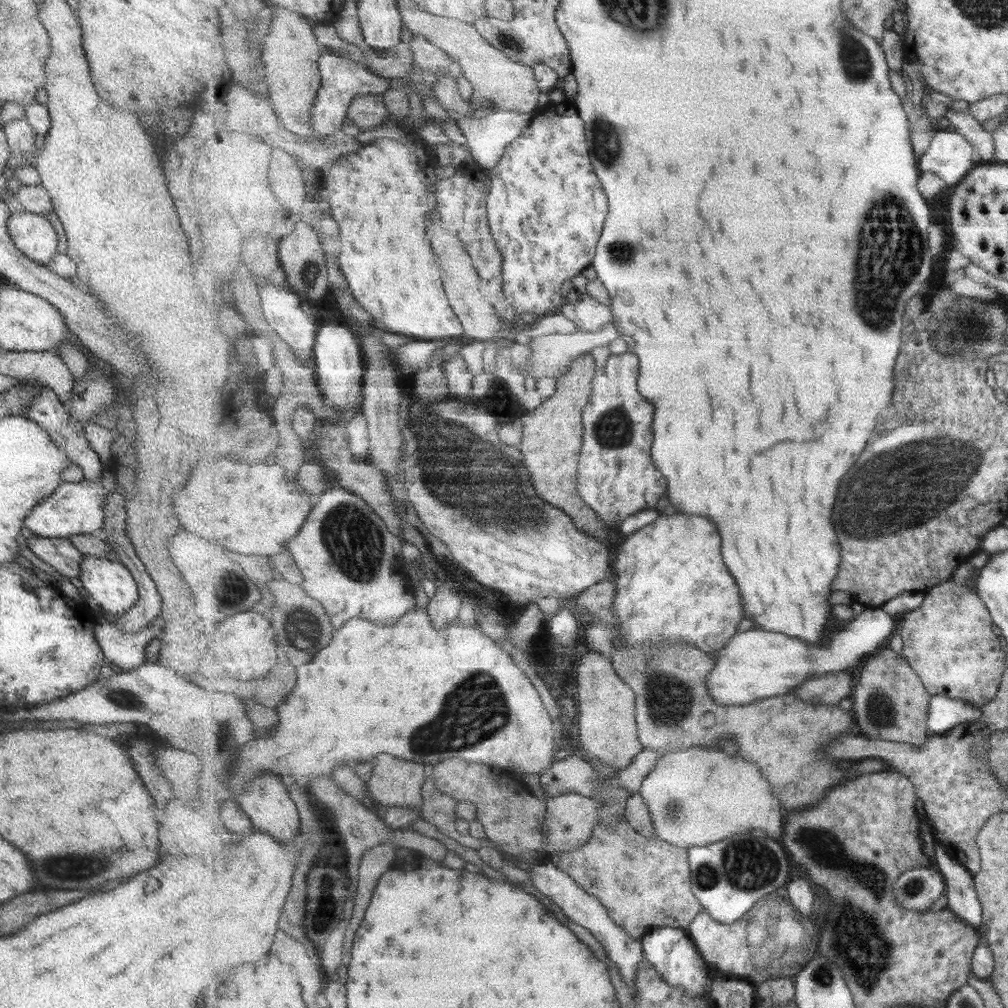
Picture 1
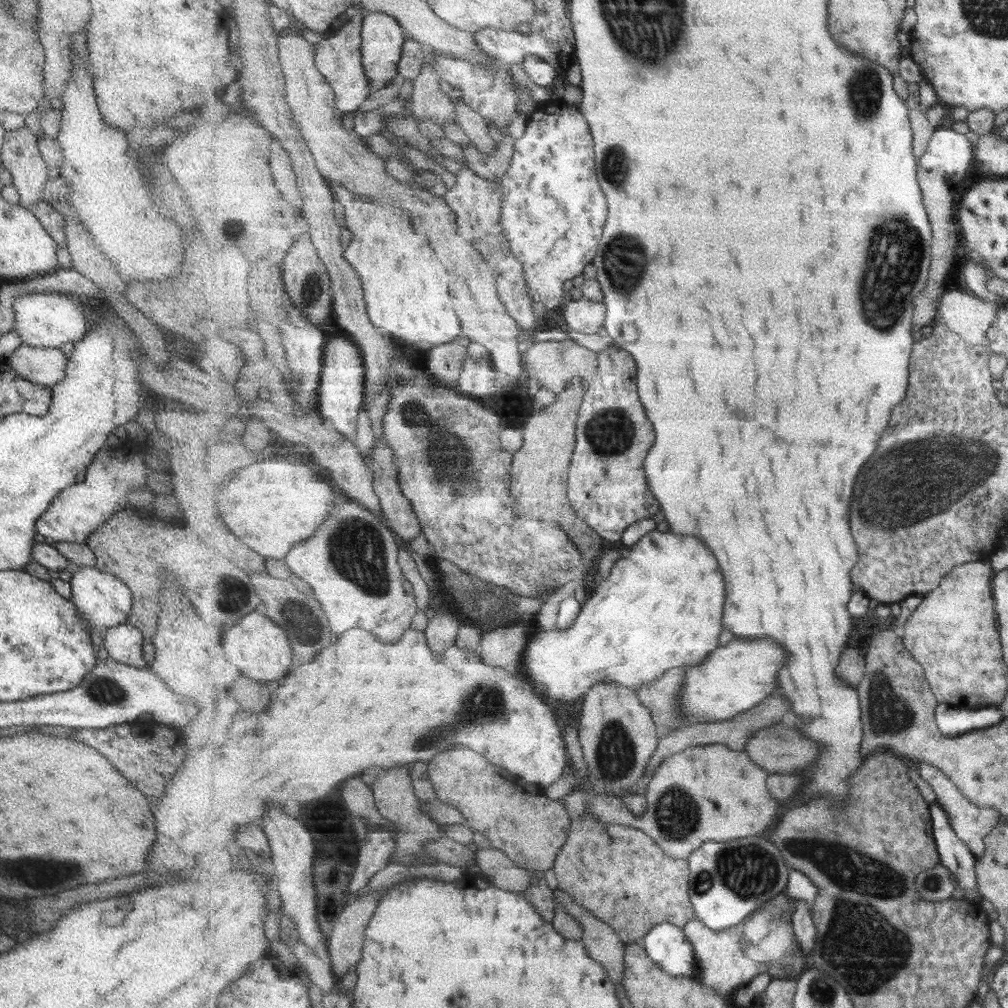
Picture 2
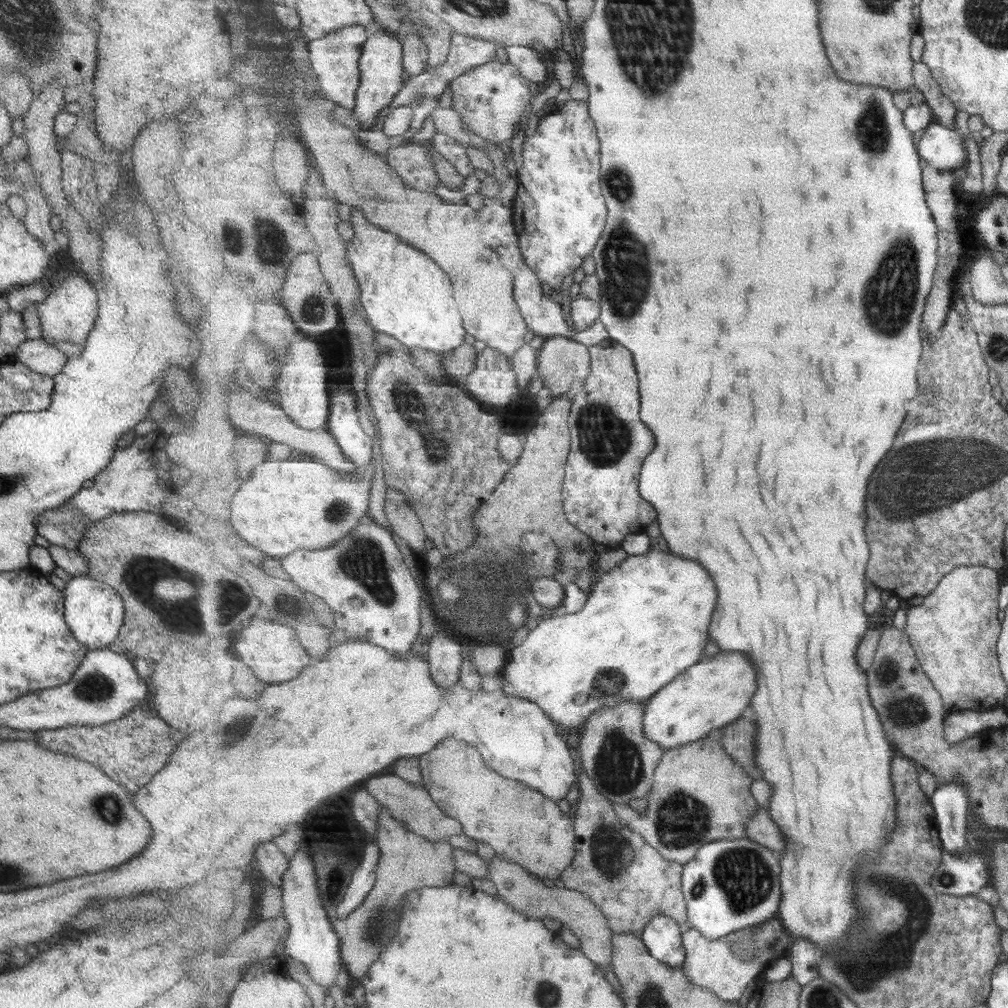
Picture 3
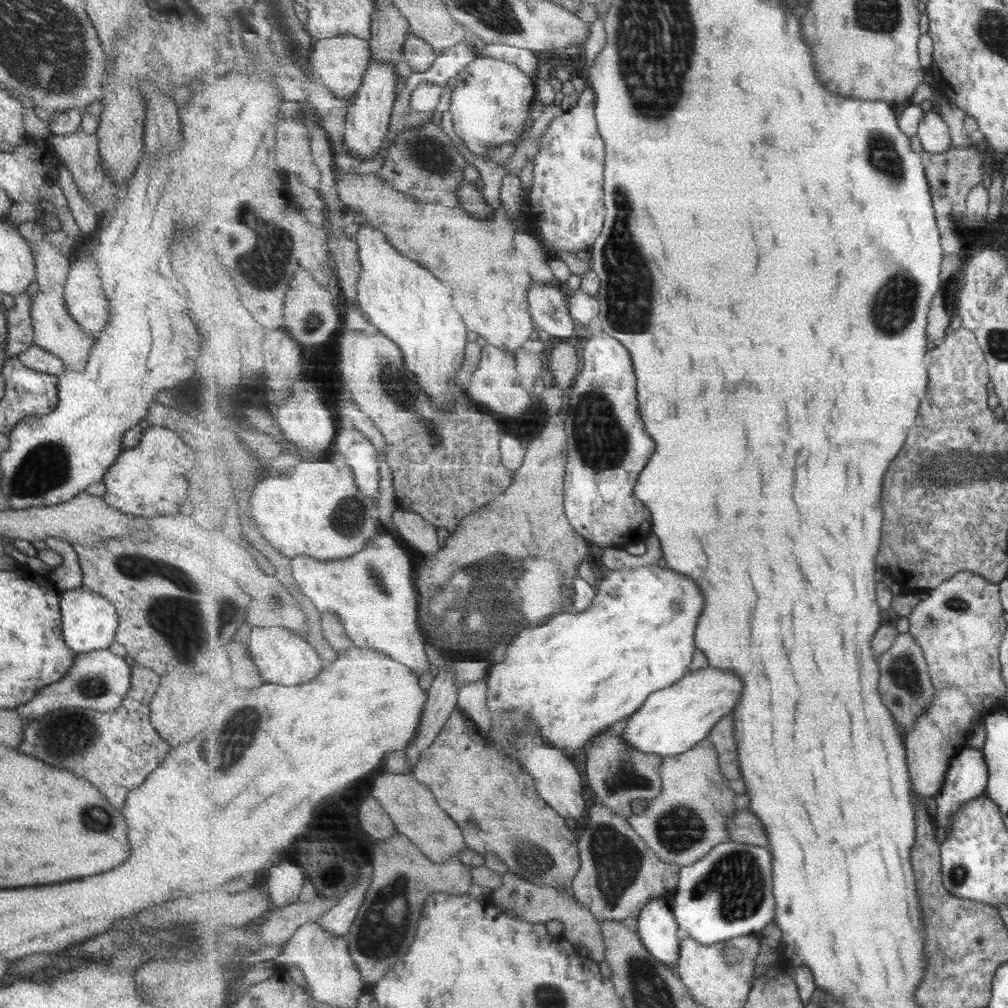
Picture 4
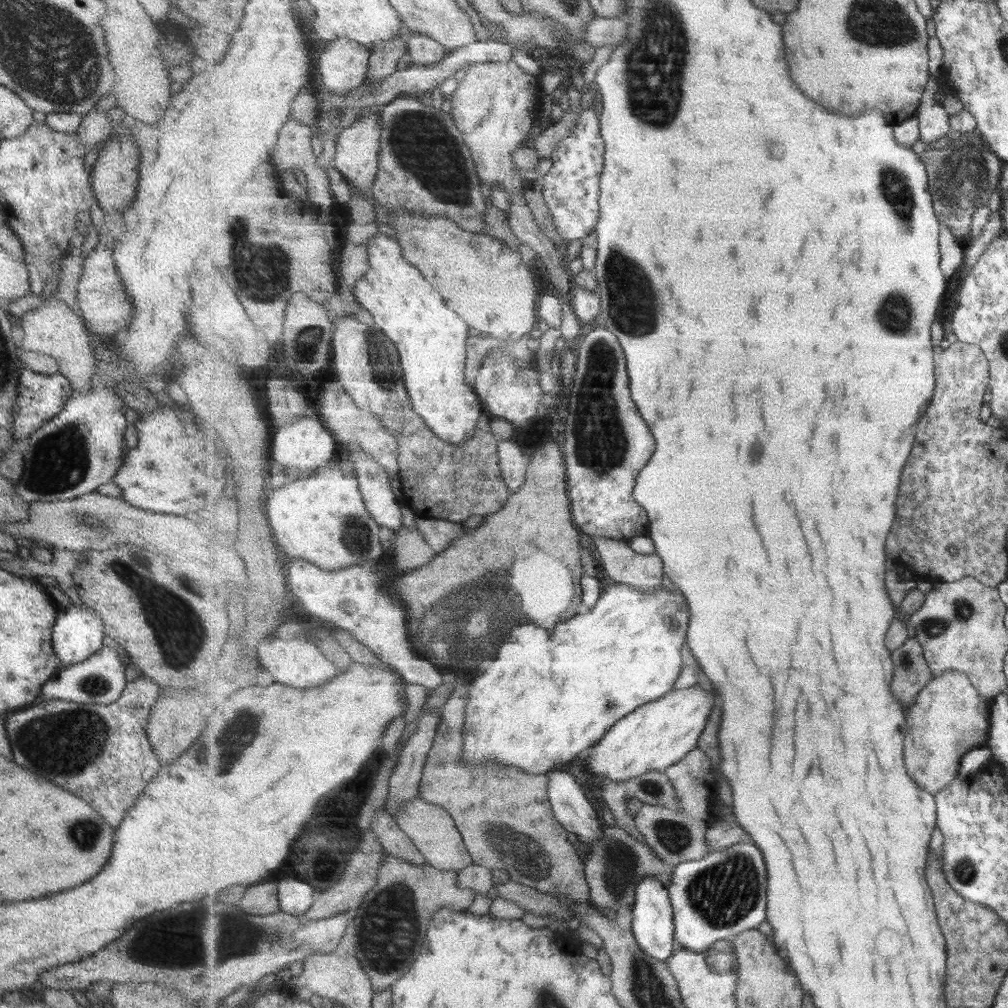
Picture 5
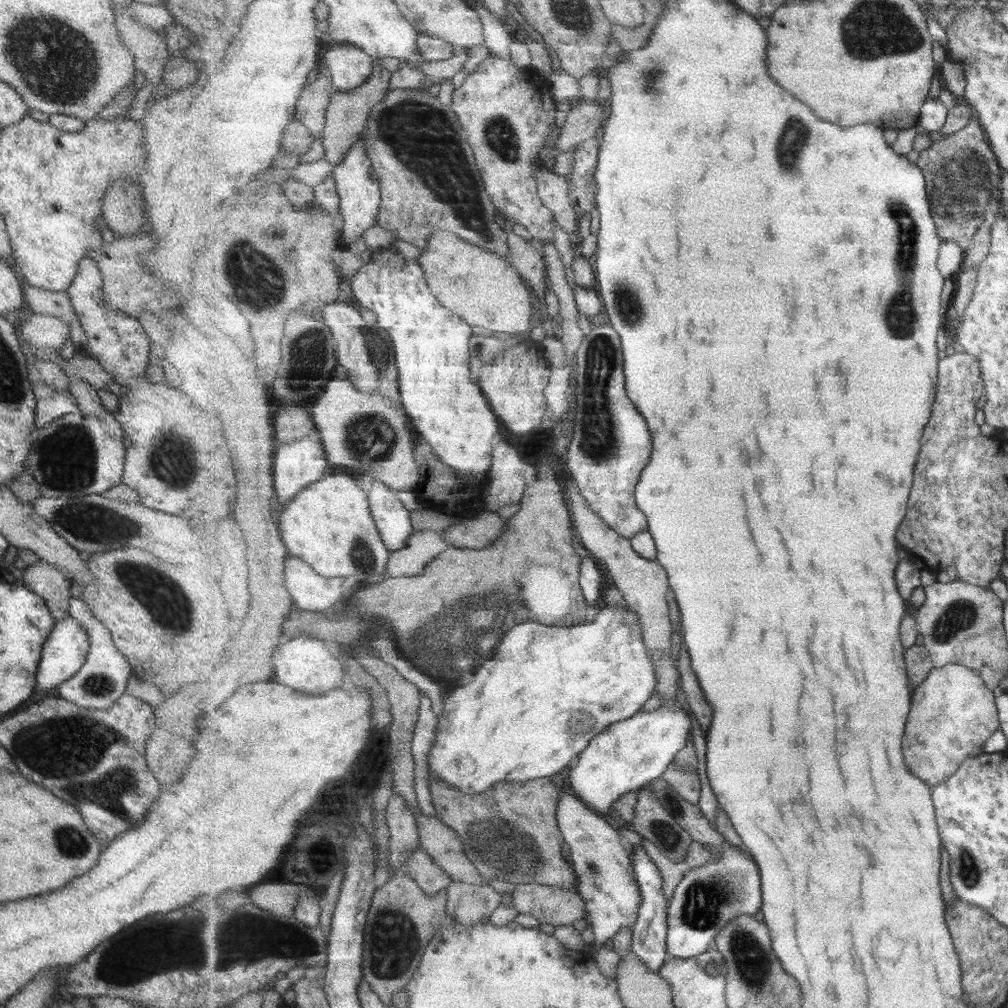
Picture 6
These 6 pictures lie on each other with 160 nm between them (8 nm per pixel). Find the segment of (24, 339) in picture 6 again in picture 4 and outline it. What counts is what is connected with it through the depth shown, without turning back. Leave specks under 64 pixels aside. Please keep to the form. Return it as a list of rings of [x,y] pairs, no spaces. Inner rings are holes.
[[[20,222],[16,225],[16,230],[25,241],[35,244],[37,251],[34,259],[36,270],[34,280],[38,284],[38,289],[30,300],[30,311],[28,312],[33,328],[33,344],[59,358],[64,371],[81,371],[86,365],[91,347],[94,346],[94,339],[87,336],[77,326],[77,323],[68,315],[64,303],[64,284],[70,264],[61,255],[58,246],[55,247],[45,241],[45,232],[41,226],[33,224],[33,222]]]

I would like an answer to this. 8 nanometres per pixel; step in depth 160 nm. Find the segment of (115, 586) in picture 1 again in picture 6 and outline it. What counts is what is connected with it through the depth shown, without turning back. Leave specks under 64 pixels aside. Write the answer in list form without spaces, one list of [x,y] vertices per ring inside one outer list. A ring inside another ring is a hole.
[[[67,617],[61,622],[54,623],[45,639],[45,646],[41,648],[41,658],[37,662],[35,674],[35,692],[51,692],[59,687],[81,668],[88,651],[87,635],[74,618]]]

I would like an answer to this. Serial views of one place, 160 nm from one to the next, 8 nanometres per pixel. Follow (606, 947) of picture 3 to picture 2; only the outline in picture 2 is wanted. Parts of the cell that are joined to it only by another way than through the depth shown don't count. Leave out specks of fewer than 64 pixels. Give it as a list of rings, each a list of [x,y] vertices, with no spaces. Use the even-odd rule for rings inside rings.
[[[498,848],[477,850],[476,862],[481,868],[480,875],[503,890],[523,893],[531,886],[532,873],[516,865]],[[557,888],[553,895],[556,902],[582,927],[581,941],[586,946],[589,956],[603,964],[614,983],[621,983],[624,986],[626,948],[625,942],[619,938],[616,930],[610,924],[593,916],[592,912],[582,907],[564,890]]]

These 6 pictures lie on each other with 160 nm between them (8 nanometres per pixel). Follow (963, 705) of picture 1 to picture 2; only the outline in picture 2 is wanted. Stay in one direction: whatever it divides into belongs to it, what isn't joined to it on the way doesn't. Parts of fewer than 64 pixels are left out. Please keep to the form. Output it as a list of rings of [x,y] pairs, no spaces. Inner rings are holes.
[[[939,703],[936,711],[938,727],[946,737],[959,737],[977,729],[992,727],[1001,719],[1002,714],[996,706],[971,709]]]

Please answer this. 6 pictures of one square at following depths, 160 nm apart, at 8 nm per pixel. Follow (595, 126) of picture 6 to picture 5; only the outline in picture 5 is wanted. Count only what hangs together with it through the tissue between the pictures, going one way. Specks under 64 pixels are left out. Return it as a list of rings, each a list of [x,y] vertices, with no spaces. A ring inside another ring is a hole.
[[[569,84],[565,93],[568,95],[568,108],[555,124],[551,124],[534,141],[534,149],[540,158],[551,158],[561,140],[569,138],[576,127],[576,120],[582,113],[581,93]]]

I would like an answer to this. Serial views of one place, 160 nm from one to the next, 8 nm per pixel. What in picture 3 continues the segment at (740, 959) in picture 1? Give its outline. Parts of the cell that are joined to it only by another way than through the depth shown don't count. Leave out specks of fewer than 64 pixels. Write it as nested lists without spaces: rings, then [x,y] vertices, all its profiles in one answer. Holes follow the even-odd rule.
[[[686,926],[683,938],[688,960],[681,966],[694,985],[708,988],[719,998],[733,1003],[743,996],[749,982],[755,981],[755,976],[766,969],[761,968],[759,964],[745,964],[743,960],[739,960],[739,957],[731,950],[733,947],[731,942],[737,938],[737,934],[739,931],[729,934],[727,937],[713,940],[701,934],[700,930]]]

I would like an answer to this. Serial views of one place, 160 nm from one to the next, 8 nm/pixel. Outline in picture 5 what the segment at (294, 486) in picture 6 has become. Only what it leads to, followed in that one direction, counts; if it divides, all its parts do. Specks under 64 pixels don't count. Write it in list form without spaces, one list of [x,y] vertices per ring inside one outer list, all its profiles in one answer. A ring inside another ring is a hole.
[[[316,407],[315,410],[308,410],[294,422],[282,426],[271,436],[273,440],[270,440],[270,461],[284,465],[287,468],[286,476],[289,480],[307,478],[315,474],[318,468],[330,464],[329,458],[333,458],[337,452],[336,438],[324,425],[323,418],[320,417]]]

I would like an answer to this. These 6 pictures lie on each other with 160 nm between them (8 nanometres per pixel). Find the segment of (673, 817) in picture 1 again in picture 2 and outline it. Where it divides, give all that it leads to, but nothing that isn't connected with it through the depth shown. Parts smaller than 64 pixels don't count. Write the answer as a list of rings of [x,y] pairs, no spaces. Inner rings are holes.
[[[705,744],[687,748],[684,752],[667,757],[657,768],[647,788],[648,808],[645,814],[635,816],[623,800],[607,793],[577,790],[567,795],[565,801],[571,822],[593,816],[599,823],[617,823],[636,827],[656,839],[673,858],[688,859],[690,854],[709,841],[727,842],[747,836],[764,836],[771,822],[778,823],[779,802],[767,788],[770,774],[763,766],[753,762],[746,751],[730,750],[725,744]]]

